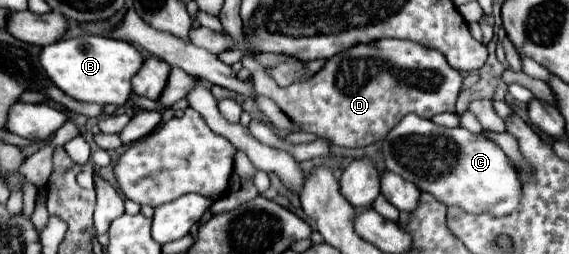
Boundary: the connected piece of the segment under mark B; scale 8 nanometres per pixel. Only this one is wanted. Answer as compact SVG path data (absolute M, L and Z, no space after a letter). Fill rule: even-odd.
M80 35L74 39L62 39L46 45L40 51L40 65L52 83L66 95L86 103L114 103L124 105L132 93L130 79L142 67L144 59L136 47L128 41L102 37L102 35Z

